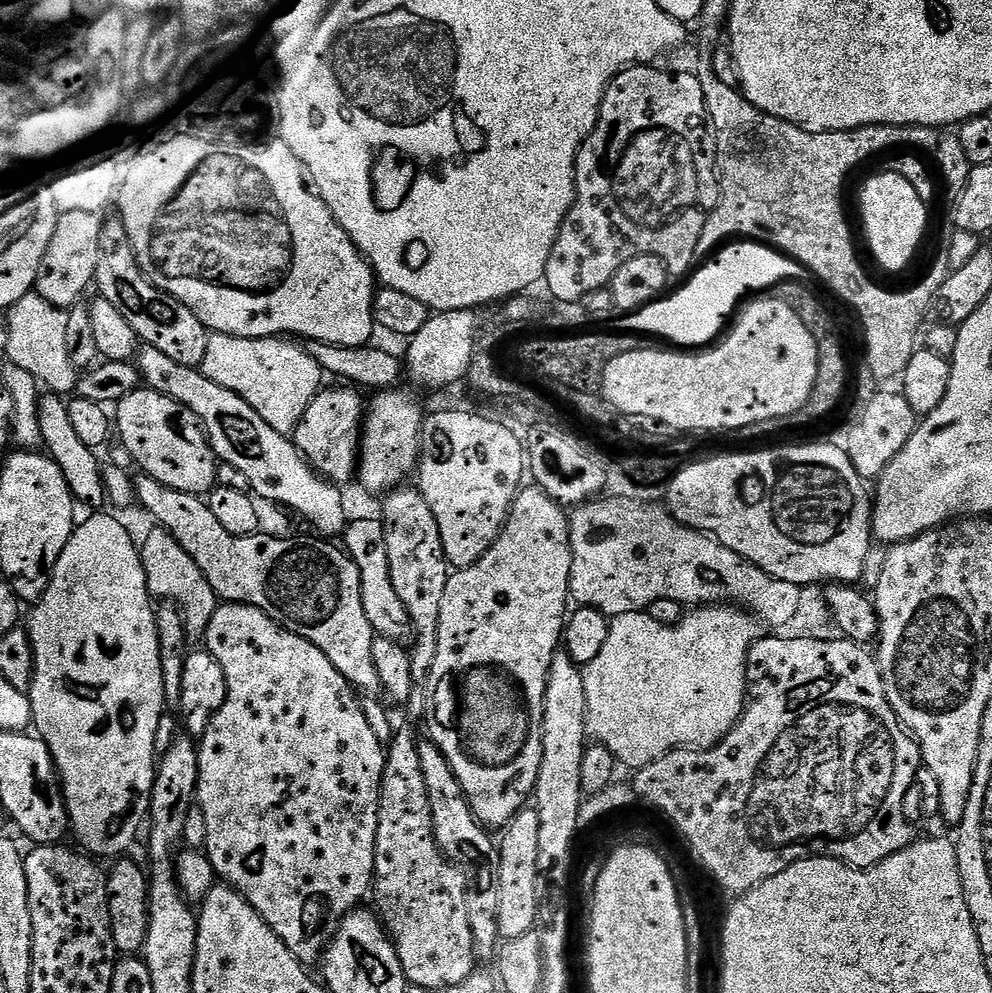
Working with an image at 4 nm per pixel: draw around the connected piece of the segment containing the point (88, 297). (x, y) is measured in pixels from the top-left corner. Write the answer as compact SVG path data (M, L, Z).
M86 214L61 215L57 219L54 242L42 266L39 294L39 299L45 300L54 310L76 314L80 307L81 311L97 295L104 276L102 258L106 239L106 231L100 223L97 217Z

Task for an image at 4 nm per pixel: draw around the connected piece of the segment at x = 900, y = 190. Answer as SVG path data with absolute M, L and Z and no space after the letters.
M891 170L870 177L864 189L858 192L858 216L862 221L867 251L869 248L873 258L888 272L902 271L915 258L928 228L928 212L929 205L918 198L918 190L914 190L906 178Z

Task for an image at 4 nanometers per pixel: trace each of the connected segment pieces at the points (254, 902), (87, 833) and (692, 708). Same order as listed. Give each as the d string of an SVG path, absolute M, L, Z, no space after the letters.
M221 603L219 607L217 607L214 618L208 627L206 633L206 641L207 640L206 651L218 662L218 666L222 666L222 674L226 674L228 693L226 694L226 702L222 706L222 710L218 710L218 714L212 719L210 726L205 730L198 744L198 751L200 753L200 773L198 774L196 798L199 808L206 818L206 855L208 861L212 863L212 869L215 870L217 877L219 877L227 887L235 888L237 892L241 892L244 895L246 902L250 906L254 906L254 910L258 910L258 914L267 922L270 928L274 930L274 934L278 934L278 938L282 938L282 942L286 942L290 954L294 954L298 957L301 964L312 966L312 963L314 963L316 959L319 961L321 957L325 955L326 949L331 944L332 939L336 937L336 932L340 929L342 921L348 917L348 913L353 911L353 909L363 901L360 900L363 896L367 897L369 893L371 893L372 877L376 875L376 839L378 838L378 818L380 817L380 787L383 782L386 748L385 745L378 742L378 738L374 738L374 730L370 730L370 722L366 722L366 714L364 713L364 705L361 697L357 695L352 685L348 683L348 680L342 678L342 674L338 674L338 670L330 662L330 658L326 658L326 654L322 654L322 650L318 650L318 646L306 642L306 638L302 638L298 634L286 630L278 622L274 622L262 610L258 610L254 606L246 606L245 604Z
M92 514L88 521L77 523L72 531L70 542L66 550L62 550L62 558L58 558L58 566L52 575L52 584L47 594L35 605L32 612L32 621L26 624L28 636L34 646L34 678L32 690L28 693L32 703L32 722L40 739L46 742L50 754L56 763L56 770L60 773L64 785L64 801L68 807L68 823L71 835L76 835L75 843L85 853L93 857L116 856L120 858L124 852L136 840L140 827L145 827L152 811L152 791L156 781L154 769L158 764L158 752L156 756L156 739L160 736L160 719L164 716L164 675L162 674L162 658L160 657L160 643L158 642L158 630L156 629L157 609L152 608L154 597L148 591L146 582L146 570L140 557L140 548L132 541L130 533L124 529L120 520L112 516L100 516L104 514Z
M727 603L693 607L676 624L654 622L654 618L650 618L647 611L611 617L606 646L602 646L602 651L598 654L598 658L594 658L594 662L583 665L589 737L611 750L616 755L617 761L623 767L625 764L626 767L632 768L631 770L645 768L650 762L662 758L668 752L673 752L675 748L685 746L695 746L697 749L712 748L738 723L740 715L744 713L744 705L750 687L748 683L748 651L757 640L761 639L762 631L760 632L759 627L761 628L761 625L755 615L749 614L739 606L729 606Z

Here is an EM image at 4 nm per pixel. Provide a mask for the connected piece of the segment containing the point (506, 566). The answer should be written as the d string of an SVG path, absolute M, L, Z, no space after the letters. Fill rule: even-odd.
M535 486L521 487L508 513L508 521L498 539L492 543L492 549L470 568L453 571L446 582L446 595L442 598L442 618L438 618L436 631L436 654L431 657L432 680L436 689L432 692L432 732L430 738L442 750L450 762L462 790L472 807L476 819L489 830L503 830L508 823L524 811L530 797L535 793L538 782L538 770L542 766L542 722L544 721L544 699L550 674L550 662L561 647L566 613L569 611L570 570L572 569L572 543L568 529L569 513L550 494Z

